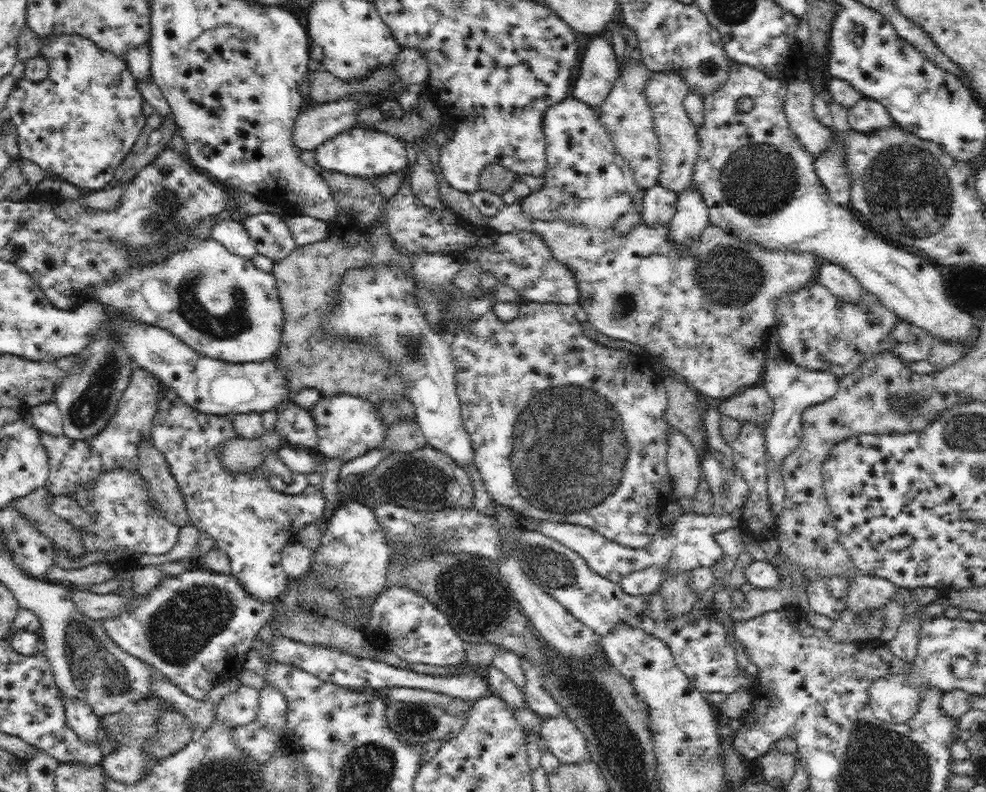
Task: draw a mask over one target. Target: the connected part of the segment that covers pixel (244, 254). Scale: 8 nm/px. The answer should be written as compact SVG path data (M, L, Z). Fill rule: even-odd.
M233 219L218 220L212 226L210 236L220 241L232 254L244 259L250 259L258 253L256 243L250 238L246 227L240 221Z

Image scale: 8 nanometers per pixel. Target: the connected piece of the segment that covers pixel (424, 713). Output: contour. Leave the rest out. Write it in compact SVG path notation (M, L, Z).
M385 700L390 729L415 746L436 739L446 742L454 738L466 722L463 714L450 714L435 704Z

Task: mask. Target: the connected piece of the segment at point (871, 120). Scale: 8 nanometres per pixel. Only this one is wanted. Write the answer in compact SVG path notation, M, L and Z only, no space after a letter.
M862 97L849 108L849 128L861 134L876 134L878 130L890 130L896 125L888 109L876 100Z

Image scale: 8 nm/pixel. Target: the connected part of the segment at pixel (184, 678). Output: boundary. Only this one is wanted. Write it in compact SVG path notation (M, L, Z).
M192 569L177 576L165 576L148 594L132 601L129 604L130 610L120 614L120 618L106 618L100 623L106 629L108 637L121 650L150 664L186 695L204 700L210 696L213 687L222 685L243 672L247 653L253 649L255 637L273 620L279 605L280 599L260 602L254 598L232 573Z

